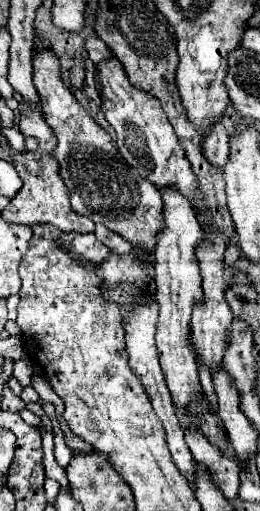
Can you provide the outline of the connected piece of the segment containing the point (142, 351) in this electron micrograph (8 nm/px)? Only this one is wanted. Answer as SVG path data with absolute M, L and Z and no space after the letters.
M145 296L145 302L143 302L143 304L137 304L135 312L133 312L127 320L123 320L125 344L127 344L127 354L129 354L129 366L131 366L131 370L135 372L135 376L141 380L141 384L145 386L145 390L147 390L147 394L149 394L149 400L151 400L151 404L153 404L153 410L157 412L159 420L163 422L163 428L165 428L165 434L167 434L167 444L169 444L169 452L171 452L171 456L173 456L173 462L177 464L179 472L181 472L181 474L189 480L189 484L193 486L195 460L193 460L193 456L191 456L191 450L189 450L187 444L185 444L183 430L181 430L181 426L179 426L179 422L177 422L169 388L167 388L167 384L165 384L165 378L163 378L163 372L161 372L161 366L159 366L159 352L157 352L157 346L155 346L157 314L159 314L157 302L155 302L151 296Z

